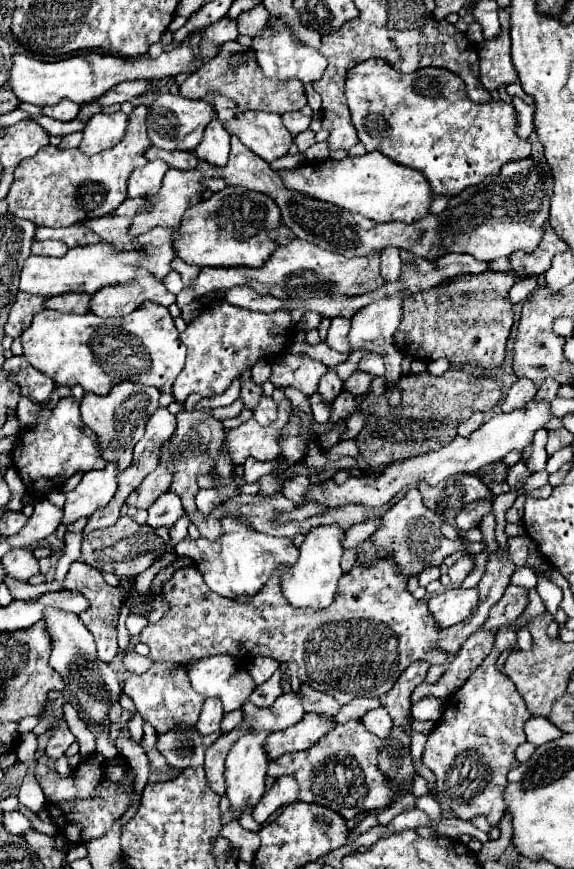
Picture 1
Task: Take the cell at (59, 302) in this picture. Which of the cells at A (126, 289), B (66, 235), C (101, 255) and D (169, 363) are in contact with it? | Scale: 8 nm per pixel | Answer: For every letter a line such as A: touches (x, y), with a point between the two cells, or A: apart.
A: touches (89, 303)
B: apart
C: touches (69, 292)
D: touches (66, 312)

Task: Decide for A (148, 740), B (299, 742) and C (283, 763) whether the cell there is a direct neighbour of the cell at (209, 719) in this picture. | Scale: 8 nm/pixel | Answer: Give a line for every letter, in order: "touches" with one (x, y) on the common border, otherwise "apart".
A: apart
B: apart
C: apart

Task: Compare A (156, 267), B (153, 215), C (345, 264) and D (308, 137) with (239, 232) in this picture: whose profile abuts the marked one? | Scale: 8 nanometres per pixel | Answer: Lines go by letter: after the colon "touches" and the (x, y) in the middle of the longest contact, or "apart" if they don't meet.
A: touches (173, 243)
B: touches (185, 213)
C: touches (241, 266)
D: apart

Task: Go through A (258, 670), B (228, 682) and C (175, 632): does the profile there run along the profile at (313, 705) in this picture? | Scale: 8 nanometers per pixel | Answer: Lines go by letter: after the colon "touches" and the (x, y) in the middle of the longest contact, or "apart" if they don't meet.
A: apart
B: apart
C: touches (322, 691)

